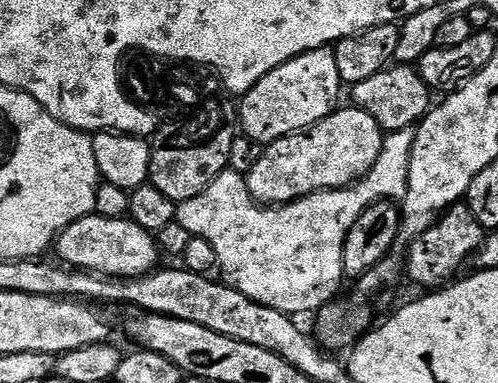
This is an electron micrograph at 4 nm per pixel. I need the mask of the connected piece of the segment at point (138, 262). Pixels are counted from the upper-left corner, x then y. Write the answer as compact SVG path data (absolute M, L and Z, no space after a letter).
M90 215L79 219L57 236L56 249L66 266L98 273L101 277L141 277L152 273L159 265L156 236L125 217L107 219Z

